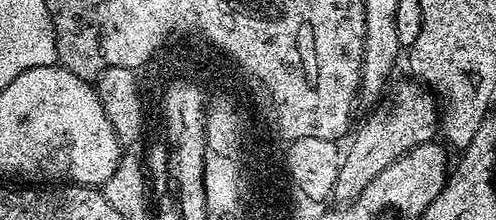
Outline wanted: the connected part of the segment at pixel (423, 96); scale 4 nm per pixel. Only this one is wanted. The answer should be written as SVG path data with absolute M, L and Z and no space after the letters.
M408 80L393 94L389 111L381 110L373 114L357 130L353 143L343 154L343 161L335 180L332 201L348 204L355 201L367 183L379 176L383 168L391 165L396 158L403 156L411 148L424 142L434 141L439 134L439 102L426 87L416 80Z

